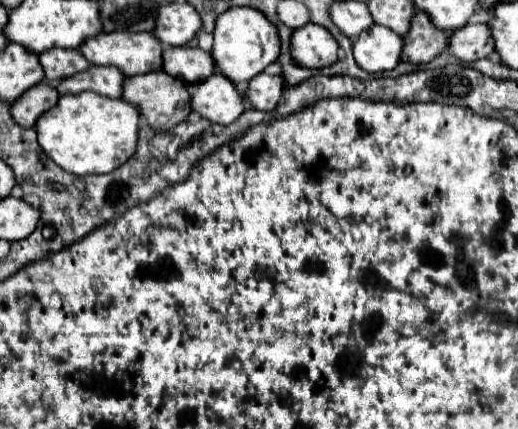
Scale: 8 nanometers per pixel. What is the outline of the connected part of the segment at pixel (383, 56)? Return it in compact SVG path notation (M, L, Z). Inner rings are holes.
M374 24L354 42L354 58L366 72L386 72L402 62L402 48L402 36L386 26Z

